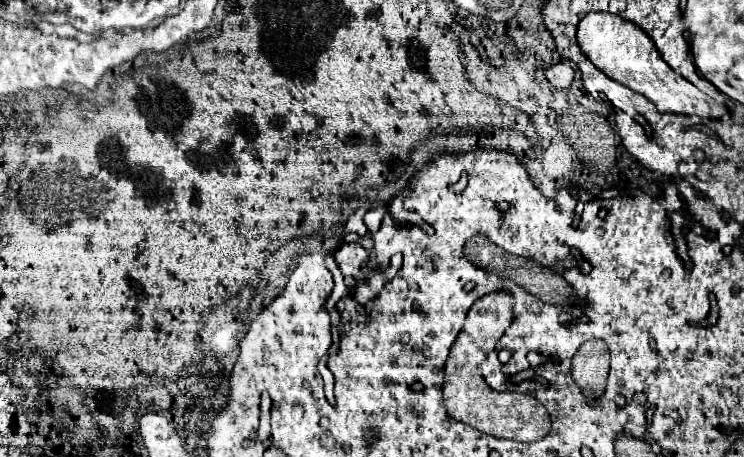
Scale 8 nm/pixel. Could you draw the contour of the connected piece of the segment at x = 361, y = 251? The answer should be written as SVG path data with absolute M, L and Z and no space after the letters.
M344 244L334 252L334 258L340 266L340 270L344 272L344 278L354 278L358 268L368 262L370 253L366 252L364 248L356 248L354 244Z

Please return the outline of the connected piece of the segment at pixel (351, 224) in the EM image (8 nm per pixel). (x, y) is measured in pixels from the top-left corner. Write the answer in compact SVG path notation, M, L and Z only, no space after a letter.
M354 212L348 222L346 222L346 232L356 232L356 234L366 234L368 228L364 224L364 212Z

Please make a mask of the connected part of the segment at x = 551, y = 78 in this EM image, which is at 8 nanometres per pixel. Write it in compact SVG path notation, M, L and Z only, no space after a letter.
M568 62L554 64L546 70L546 78L556 88L570 88L570 84L574 80L574 68Z

